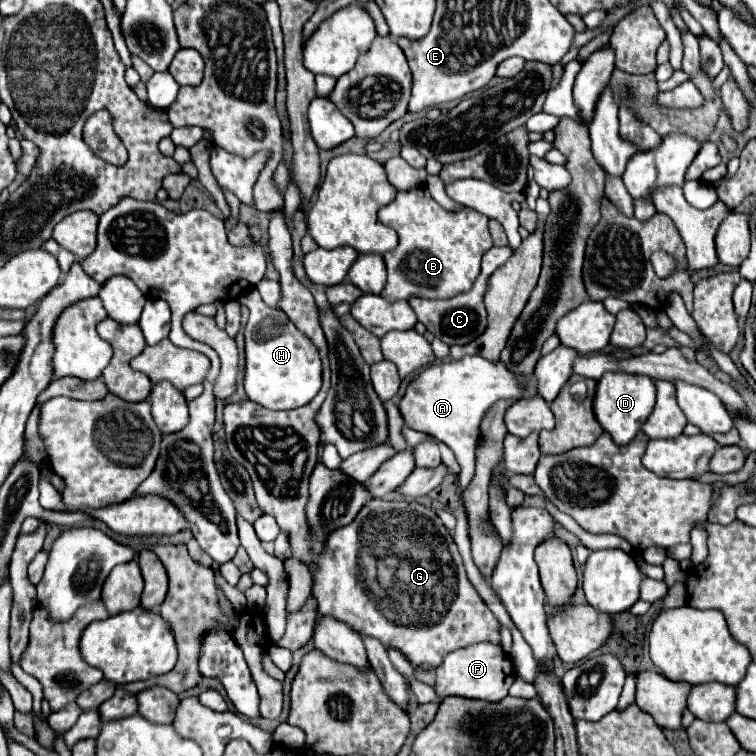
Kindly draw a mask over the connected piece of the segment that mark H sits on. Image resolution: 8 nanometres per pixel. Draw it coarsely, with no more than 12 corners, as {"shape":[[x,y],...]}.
{"shape":[[255,288],[239,302],[243,388],[269,410],[305,406],[321,388],[313,342]]}

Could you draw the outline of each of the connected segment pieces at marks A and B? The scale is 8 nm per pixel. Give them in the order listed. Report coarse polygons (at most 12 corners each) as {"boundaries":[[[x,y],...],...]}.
{"boundaries":[[[481,356],[433,364],[399,400],[405,426],[447,444],[459,496],[479,424],[497,400],[537,396],[535,378]],[[397,192],[379,222],[385,300],[451,298],[471,288],[493,246],[489,218]]]}

